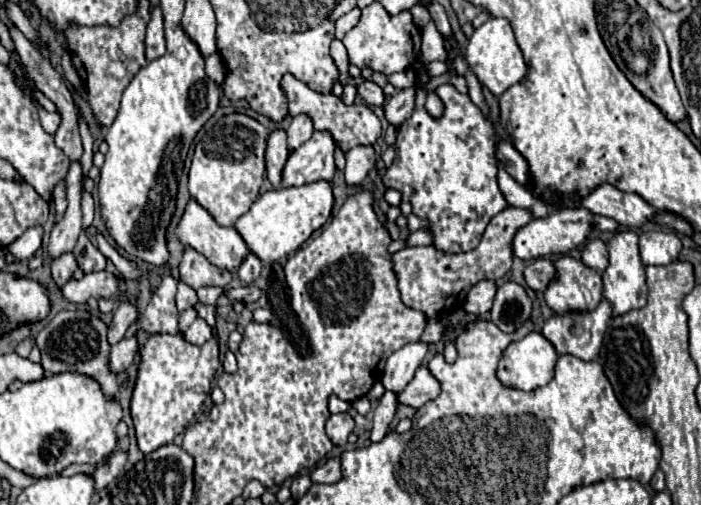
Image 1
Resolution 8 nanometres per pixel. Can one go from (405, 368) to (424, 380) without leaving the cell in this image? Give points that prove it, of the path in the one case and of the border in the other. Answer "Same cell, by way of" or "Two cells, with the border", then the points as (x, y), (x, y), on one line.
Two cells, with the border (397, 398), (414, 378), (417, 368), (421, 365)

